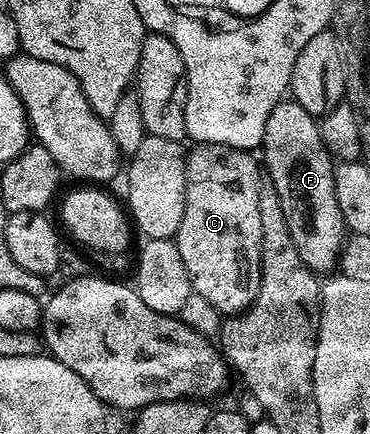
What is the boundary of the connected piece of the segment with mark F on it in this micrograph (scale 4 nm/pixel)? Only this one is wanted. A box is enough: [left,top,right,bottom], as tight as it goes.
[261,100,345,275]

